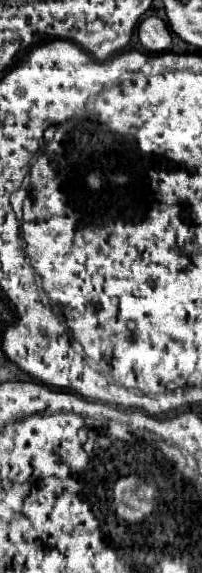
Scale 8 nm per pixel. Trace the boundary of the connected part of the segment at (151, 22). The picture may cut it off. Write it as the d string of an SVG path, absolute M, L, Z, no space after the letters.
M149 16L139 26L139 40L149 52L163 52L171 46L171 30L165 20Z

